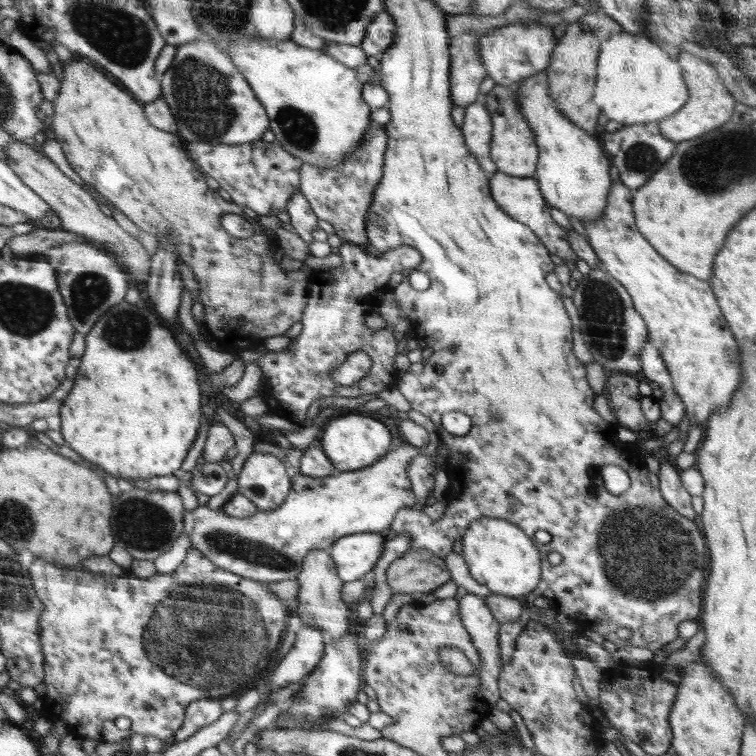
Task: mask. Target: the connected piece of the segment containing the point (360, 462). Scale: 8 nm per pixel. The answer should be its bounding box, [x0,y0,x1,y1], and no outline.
[322,413,390,472]

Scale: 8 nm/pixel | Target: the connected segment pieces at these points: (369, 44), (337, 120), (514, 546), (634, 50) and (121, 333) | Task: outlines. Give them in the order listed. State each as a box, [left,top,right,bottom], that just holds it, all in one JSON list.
[[360,11,394,56],[220,38,370,166],[461,517,541,597],[594,30,689,125],[60,300,202,480]]

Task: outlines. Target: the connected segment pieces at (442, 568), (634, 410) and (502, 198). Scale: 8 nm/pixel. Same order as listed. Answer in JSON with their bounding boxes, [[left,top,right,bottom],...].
[[386,549,450,593],[607,372,648,434],[491,171,577,262]]

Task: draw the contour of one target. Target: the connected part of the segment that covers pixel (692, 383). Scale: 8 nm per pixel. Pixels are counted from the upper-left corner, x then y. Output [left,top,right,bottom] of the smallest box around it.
[582,181,744,431]

